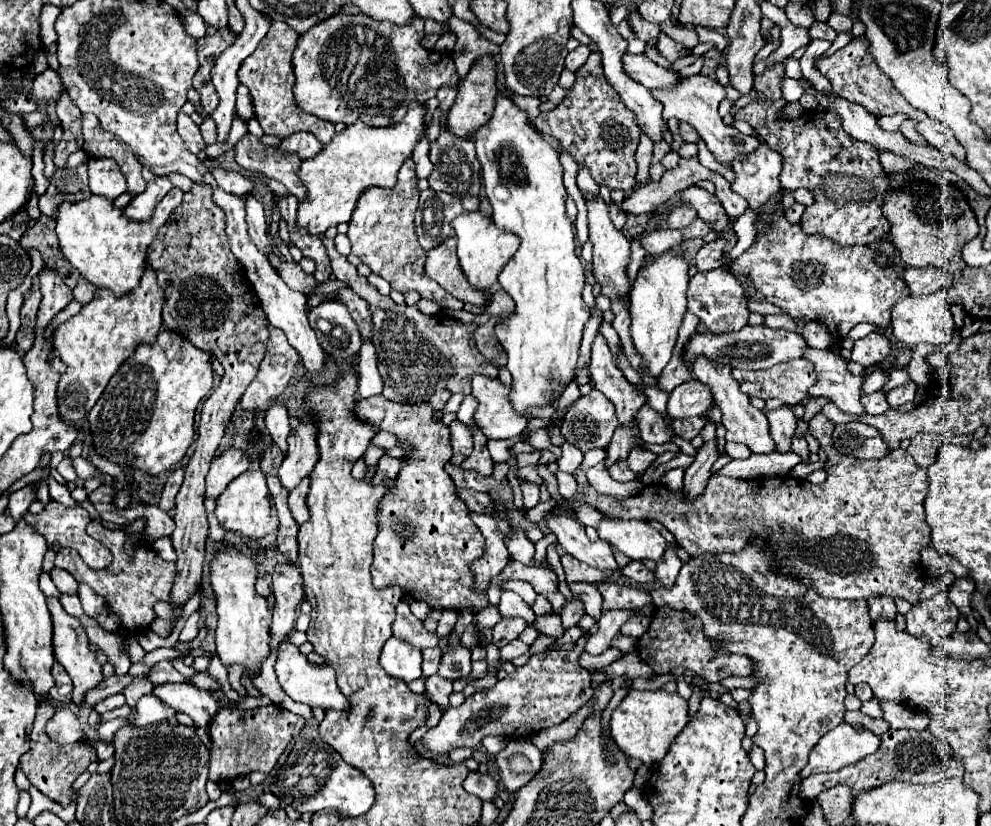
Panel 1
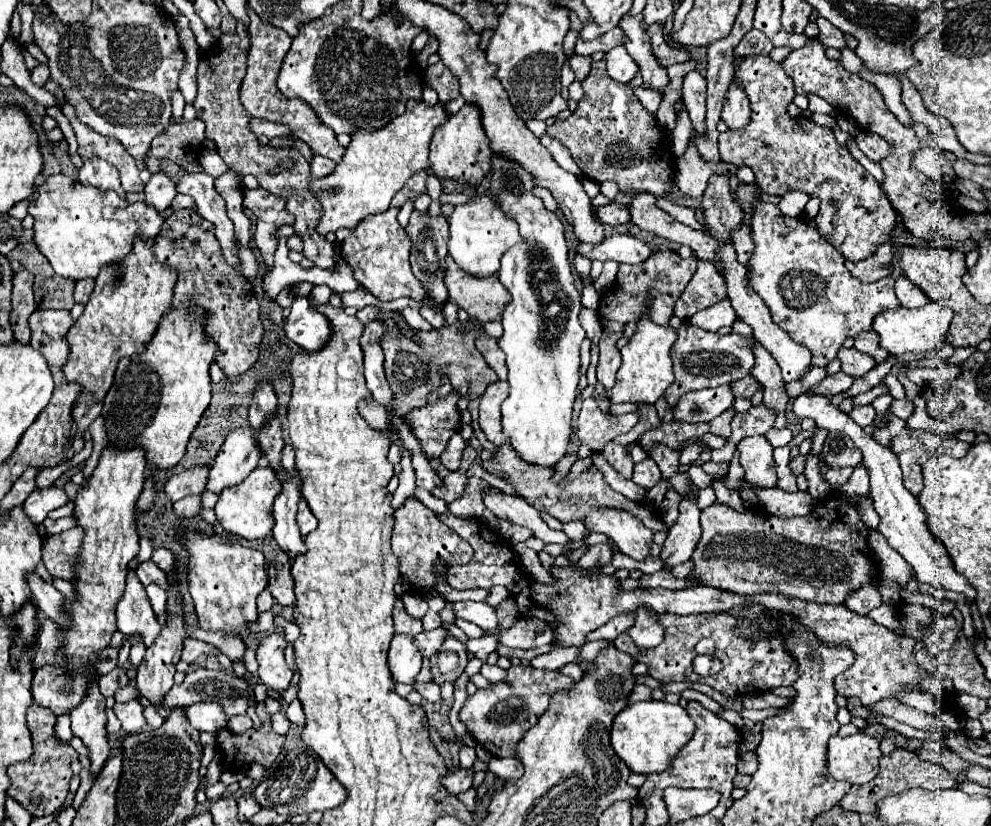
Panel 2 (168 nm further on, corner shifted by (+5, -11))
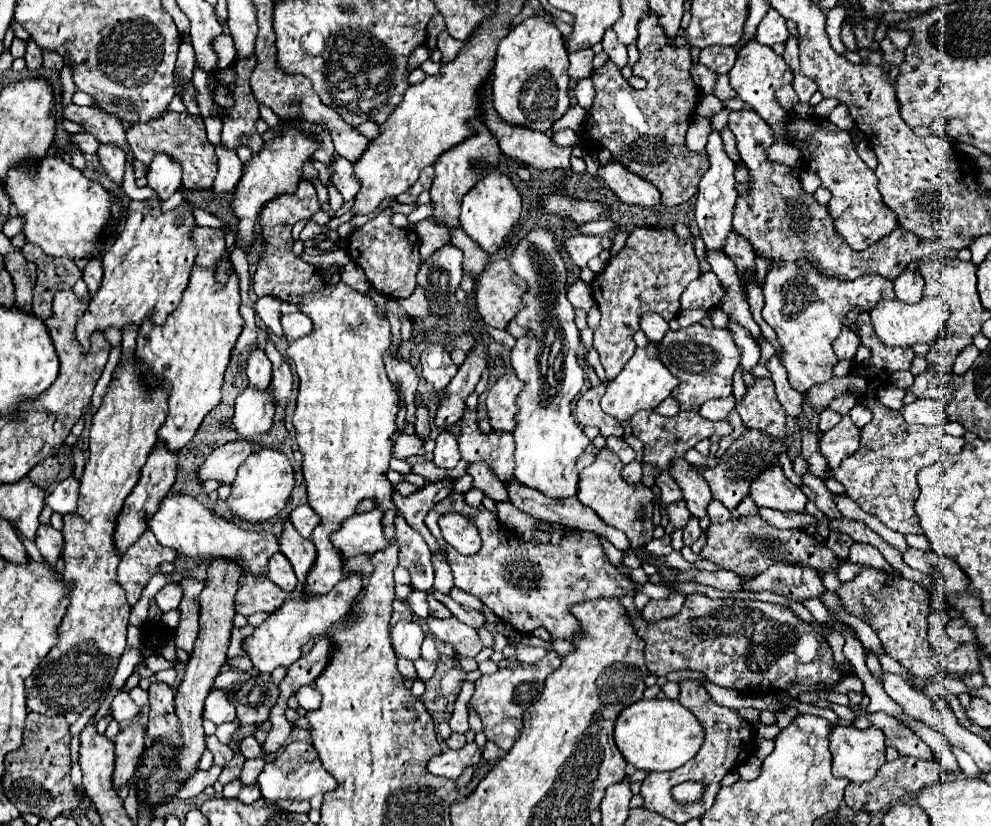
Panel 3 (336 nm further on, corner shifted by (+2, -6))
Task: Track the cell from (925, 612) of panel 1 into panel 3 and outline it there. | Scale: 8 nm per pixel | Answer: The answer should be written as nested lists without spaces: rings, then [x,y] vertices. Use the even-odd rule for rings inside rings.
[[[954,618],[948,622],[948,636],[956,642],[964,642],[964,640],[974,640],[974,632],[966,626],[964,618]]]

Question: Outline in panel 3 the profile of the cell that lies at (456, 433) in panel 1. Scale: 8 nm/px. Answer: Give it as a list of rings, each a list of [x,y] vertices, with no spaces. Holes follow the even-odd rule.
[[[442,430],[436,438],[436,450],[434,450],[434,464],[438,468],[454,468],[460,460],[460,450],[458,450],[458,440],[452,432]]]

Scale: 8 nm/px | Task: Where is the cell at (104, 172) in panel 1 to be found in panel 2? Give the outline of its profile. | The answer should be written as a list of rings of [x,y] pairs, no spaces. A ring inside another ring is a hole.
[[[83,159],[83,167],[79,169],[79,181],[83,185],[93,185],[101,191],[115,191],[119,197],[125,197],[119,181],[119,171],[103,159]]]

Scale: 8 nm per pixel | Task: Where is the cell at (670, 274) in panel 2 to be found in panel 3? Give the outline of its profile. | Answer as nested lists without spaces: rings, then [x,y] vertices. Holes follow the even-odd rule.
[[[638,226],[628,236],[624,250],[612,258],[604,272],[592,282],[592,296],[602,314],[600,326],[594,330],[594,348],[600,354],[600,362],[606,370],[606,378],[614,380],[624,364],[636,350],[632,340],[640,328],[638,320],[644,312],[656,312],[666,322],[680,312],[680,294],[700,274],[700,262],[692,248],[692,238],[682,240],[668,228],[644,228]]]

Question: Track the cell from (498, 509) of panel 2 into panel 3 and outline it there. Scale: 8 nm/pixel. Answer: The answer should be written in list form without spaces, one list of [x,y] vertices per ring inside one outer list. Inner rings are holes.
[[[470,464],[468,466],[468,474],[474,478],[474,486],[480,488],[494,502],[510,502],[506,484],[502,484],[494,476],[494,472],[490,474],[490,468],[486,468],[484,464]]]

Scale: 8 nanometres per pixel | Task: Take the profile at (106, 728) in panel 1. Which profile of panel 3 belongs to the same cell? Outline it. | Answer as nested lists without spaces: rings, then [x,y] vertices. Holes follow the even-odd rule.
[[[120,692],[114,700],[112,700],[112,710],[114,710],[114,720],[118,720],[120,724],[126,724],[126,722],[132,722],[140,708],[134,704],[134,700],[130,698],[128,692]]]

